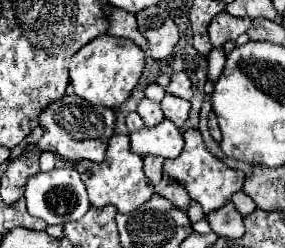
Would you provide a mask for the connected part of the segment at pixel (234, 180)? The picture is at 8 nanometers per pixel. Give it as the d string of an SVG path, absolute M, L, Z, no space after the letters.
M189 128L183 136L185 136L185 148L177 158L165 160L165 164L163 164L165 172L187 188L191 200L197 200L203 206L205 214L225 206L231 200L231 196L243 188L243 182L245 182L244 173L241 170L229 168L223 160L219 160L217 156L207 152L205 146L203 146L203 138L201 138L199 130Z

